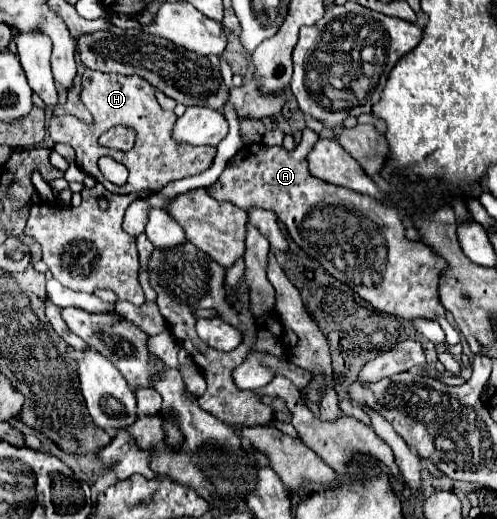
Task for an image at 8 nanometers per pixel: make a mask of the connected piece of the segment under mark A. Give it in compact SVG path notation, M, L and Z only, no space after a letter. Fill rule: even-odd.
M304 129L302 140L292 151L287 151L281 146L266 147L264 143L244 145L226 165L224 173L218 177L216 183L206 187L208 195L216 201L228 201L240 209L262 207L276 213L276 217L286 225L294 243L304 249L312 259L316 259L330 275L338 281L346 283L354 289L362 299L366 299L378 311L404 317L408 321L426 317L434 319L436 315L444 315L446 309L440 305L438 297L438 279L440 273L446 269L446 261L434 255L432 249L420 245L420 241L408 241L402 229L402 219L398 209L386 207L376 203L368 195L360 195L356 191L328 185L320 181L308 171L308 153L312 145L318 141L318 135L310 129Z

